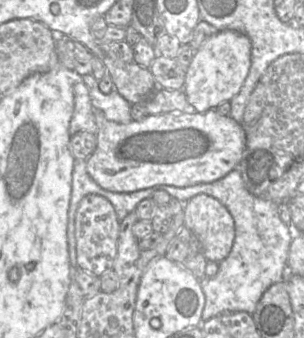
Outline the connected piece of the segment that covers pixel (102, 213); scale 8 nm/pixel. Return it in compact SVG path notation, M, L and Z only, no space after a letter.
M88 194L80 201L75 215L76 260L78 268L100 277L113 269L118 249L120 221L112 204L103 196Z

